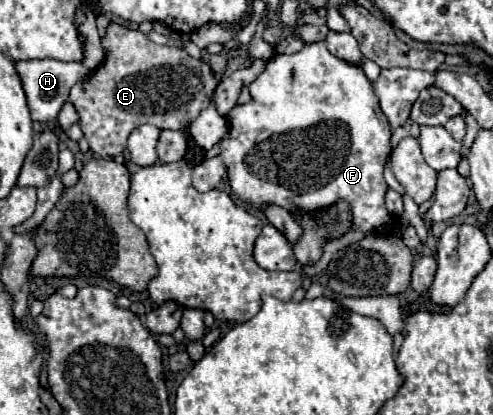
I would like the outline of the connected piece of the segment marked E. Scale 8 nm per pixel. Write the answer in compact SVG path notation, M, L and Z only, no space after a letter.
M115 22L107 26L101 46L105 60L87 82L77 82L69 94L89 148L101 158L121 154L127 136L141 124L153 124L161 130L185 130L209 106L219 84L209 64L191 58L183 48L153 44L143 32Z

